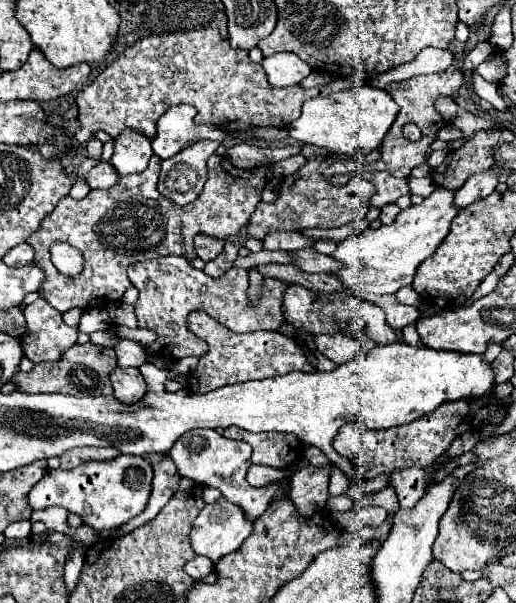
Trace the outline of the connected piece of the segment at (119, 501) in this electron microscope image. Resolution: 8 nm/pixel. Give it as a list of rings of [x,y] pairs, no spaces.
[[[118,455],[112,461],[90,461],[78,469],[54,469],[46,474],[28,493],[33,510],[60,506],[70,513],[78,513],[86,525],[108,531],[116,529],[146,509],[152,491],[152,465],[140,455]]]

